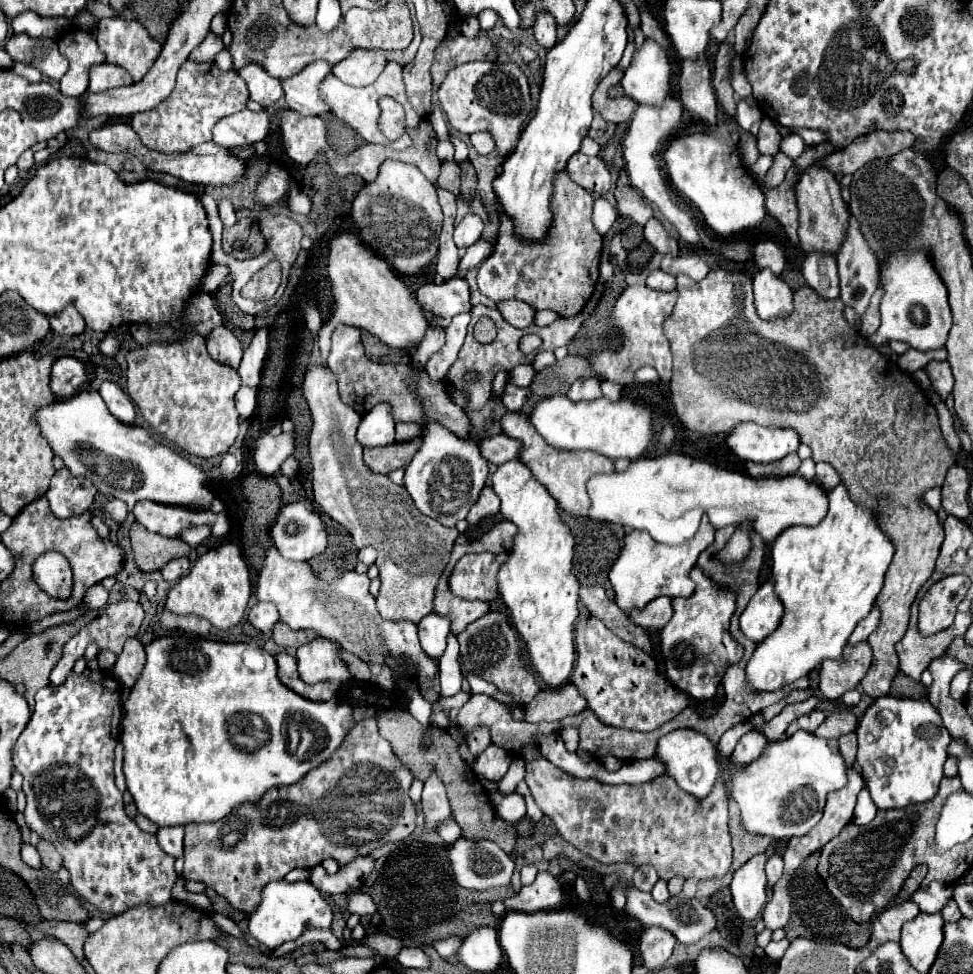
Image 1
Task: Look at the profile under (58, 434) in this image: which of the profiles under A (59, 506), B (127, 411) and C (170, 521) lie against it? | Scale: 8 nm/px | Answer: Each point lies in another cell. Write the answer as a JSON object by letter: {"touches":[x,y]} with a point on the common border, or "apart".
{"A":{"touches":[81,476]},"B":{"touches":[111,412]},"C":{"touches":[172,504]}}

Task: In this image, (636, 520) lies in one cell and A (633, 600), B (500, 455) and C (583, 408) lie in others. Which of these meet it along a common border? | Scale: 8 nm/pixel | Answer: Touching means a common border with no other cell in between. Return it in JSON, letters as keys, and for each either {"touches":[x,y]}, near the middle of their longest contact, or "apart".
{"A":{"touches":[679,544]},"B":"apart","C":{"touches":[639,457]}}

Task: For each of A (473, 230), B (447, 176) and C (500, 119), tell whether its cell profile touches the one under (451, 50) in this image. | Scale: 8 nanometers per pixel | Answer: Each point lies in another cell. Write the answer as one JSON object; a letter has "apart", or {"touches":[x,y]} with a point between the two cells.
{"A":"apart","B":"apart","C":{"touches":[461,64]}}

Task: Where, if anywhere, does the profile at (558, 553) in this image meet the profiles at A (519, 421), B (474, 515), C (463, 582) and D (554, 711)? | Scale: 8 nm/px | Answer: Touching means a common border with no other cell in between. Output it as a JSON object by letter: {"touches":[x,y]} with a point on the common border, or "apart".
{"A":{"touches":[541,484]},"B":{"touches":[498,497]},"C":{"touches":[497,572]},"D":{"touches":[555,688]}}

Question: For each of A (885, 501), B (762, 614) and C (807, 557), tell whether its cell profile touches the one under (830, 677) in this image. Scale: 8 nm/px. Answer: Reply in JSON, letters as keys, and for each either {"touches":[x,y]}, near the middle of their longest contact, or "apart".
{"A":{"touches":[869,666]},"B":"apart","C":{"touches":[833,659]}}

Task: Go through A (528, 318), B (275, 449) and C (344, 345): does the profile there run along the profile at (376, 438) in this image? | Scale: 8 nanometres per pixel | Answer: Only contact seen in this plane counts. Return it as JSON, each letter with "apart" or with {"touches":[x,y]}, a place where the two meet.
{"A":"apart","B":"apart","C":{"touches":[387,403]}}

